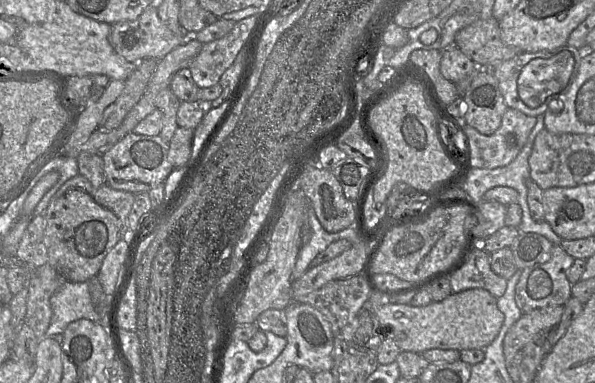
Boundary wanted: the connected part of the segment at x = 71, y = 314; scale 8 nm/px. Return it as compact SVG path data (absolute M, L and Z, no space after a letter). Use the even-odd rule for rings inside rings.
M65 279L51 296L50 305L52 317L46 336L59 339L59 341L68 324L73 321L88 319L93 322L103 322L92 302L88 281L73 282Z

